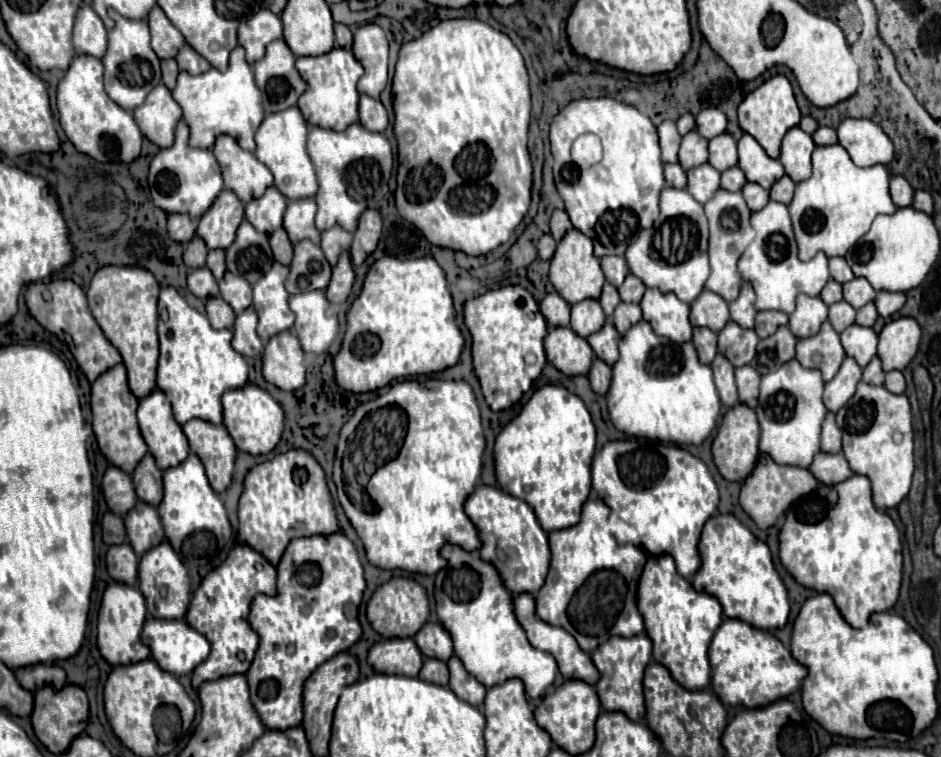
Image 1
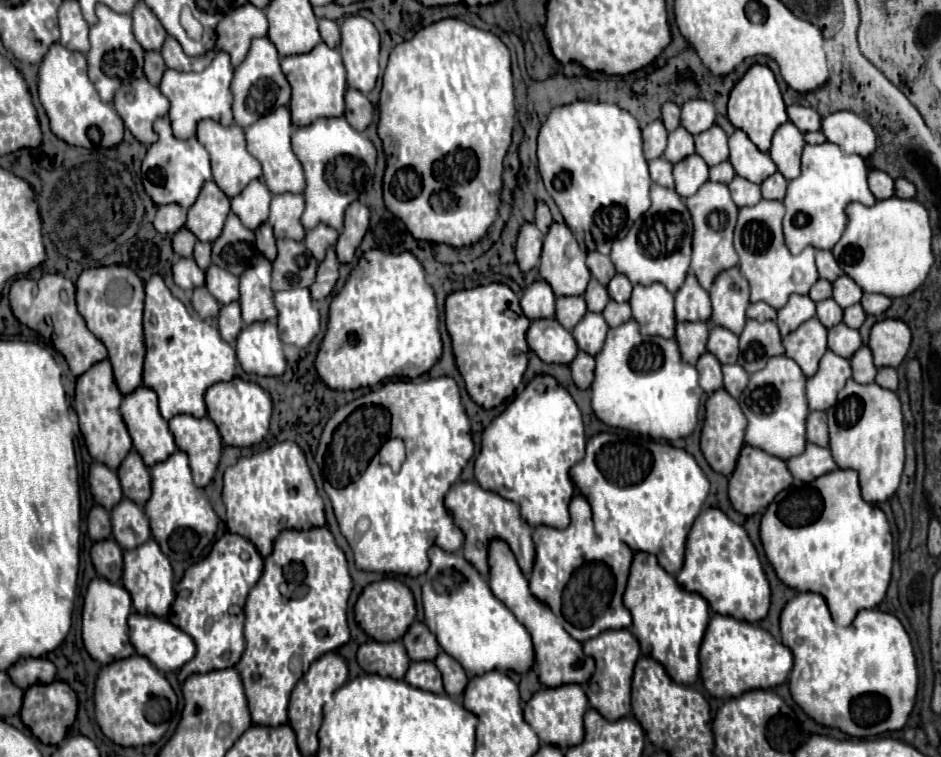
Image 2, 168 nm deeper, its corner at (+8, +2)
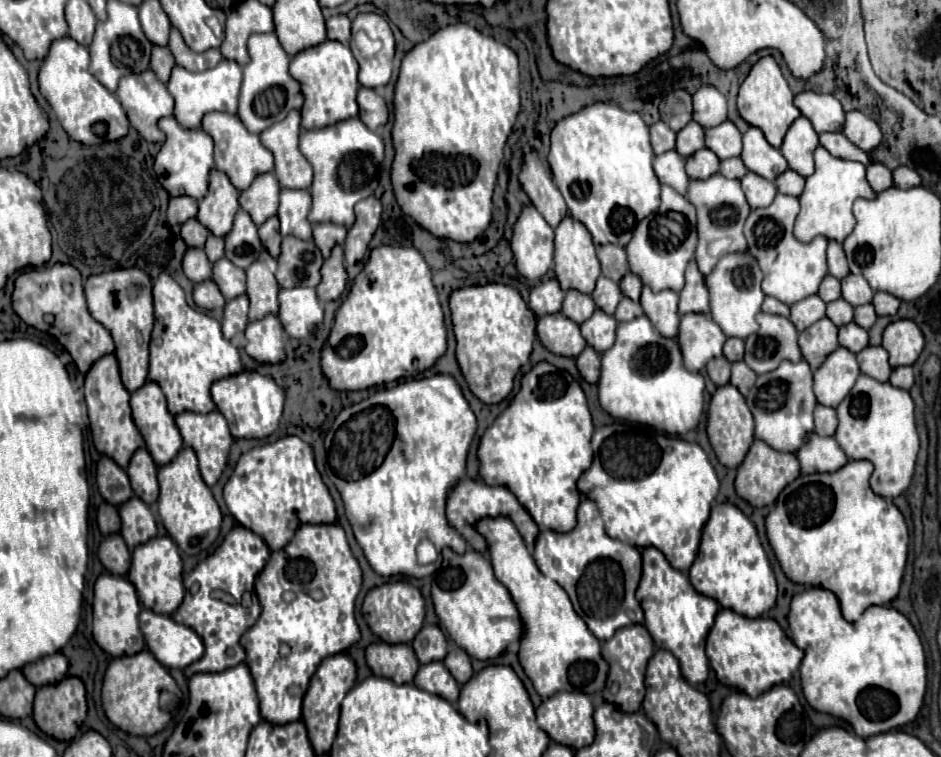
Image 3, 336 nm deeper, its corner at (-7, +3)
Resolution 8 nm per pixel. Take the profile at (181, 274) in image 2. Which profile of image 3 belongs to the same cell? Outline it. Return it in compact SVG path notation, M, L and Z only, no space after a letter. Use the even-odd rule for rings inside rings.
M187 248L183 256L183 272L195 284L211 278L211 262L207 260L203 248Z

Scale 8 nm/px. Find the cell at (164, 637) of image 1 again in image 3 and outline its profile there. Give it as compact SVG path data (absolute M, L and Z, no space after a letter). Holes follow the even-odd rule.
M143 608L139 614L139 626L147 648L165 668L185 668L199 660L205 652L203 640L195 634L195 630L185 624L177 624L171 616Z

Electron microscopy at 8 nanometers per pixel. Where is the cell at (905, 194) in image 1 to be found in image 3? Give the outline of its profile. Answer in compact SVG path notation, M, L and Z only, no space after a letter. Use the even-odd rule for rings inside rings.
M871 162L867 166L867 182L873 188L873 192L883 192L887 188L891 188L891 170L879 162Z

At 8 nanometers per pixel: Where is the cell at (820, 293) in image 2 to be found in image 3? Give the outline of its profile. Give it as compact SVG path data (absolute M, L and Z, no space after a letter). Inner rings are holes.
M825 276L821 286L819 286L819 292L817 296L823 300L823 302L831 302L831 300L837 300L841 298L841 284L835 276Z

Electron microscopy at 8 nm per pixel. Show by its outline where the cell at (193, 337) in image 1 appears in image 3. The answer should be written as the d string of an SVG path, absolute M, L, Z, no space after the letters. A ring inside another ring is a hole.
M161 272L153 282L153 306L155 306L155 328L149 346L149 374L147 380L157 382L167 398L169 412L211 412L215 404L211 400L211 384L219 378L233 376L243 370L237 348L225 340L221 324L211 316L191 308L185 300L181 286L167 274Z

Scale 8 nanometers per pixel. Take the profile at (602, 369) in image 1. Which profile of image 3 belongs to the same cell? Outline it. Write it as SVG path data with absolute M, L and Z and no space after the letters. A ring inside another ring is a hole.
M585 346L585 350L575 360L577 360L577 368L583 380L589 384L595 384L599 380L599 368L601 368L599 354L591 346Z

